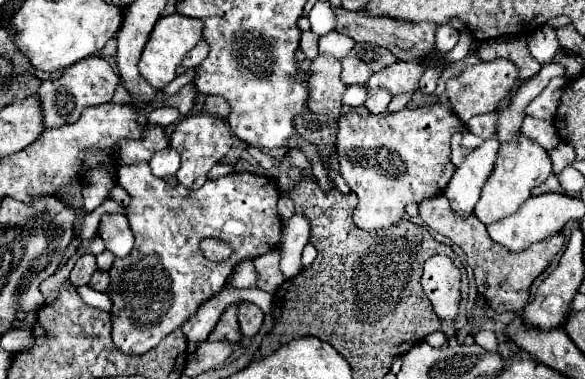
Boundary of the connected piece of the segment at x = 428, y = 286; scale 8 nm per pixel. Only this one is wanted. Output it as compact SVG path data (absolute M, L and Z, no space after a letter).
M434 255L424 263L422 289L444 323L452 323L460 303L460 271L446 255Z

